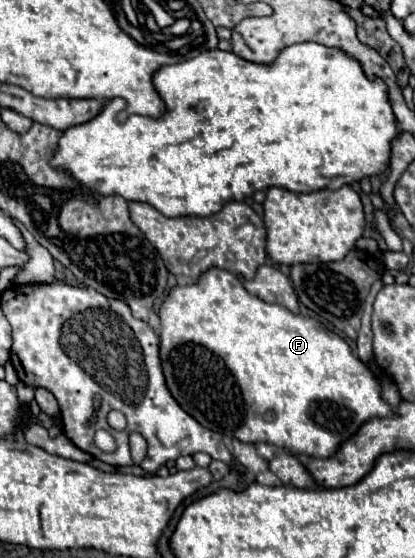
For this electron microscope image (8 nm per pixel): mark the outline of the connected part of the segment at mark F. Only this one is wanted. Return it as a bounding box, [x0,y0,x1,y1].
[159,268,397,458]

